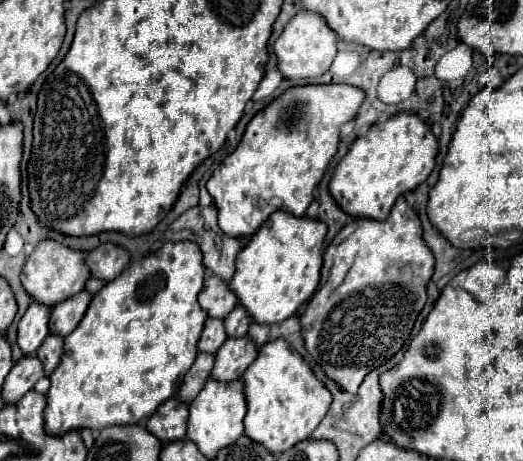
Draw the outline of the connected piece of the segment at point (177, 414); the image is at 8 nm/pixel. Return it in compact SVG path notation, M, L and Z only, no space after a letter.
M172 397L170 401L164 401L156 409L156 413L148 419L146 429L162 443L170 443L186 437L186 421L188 421L188 405Z

